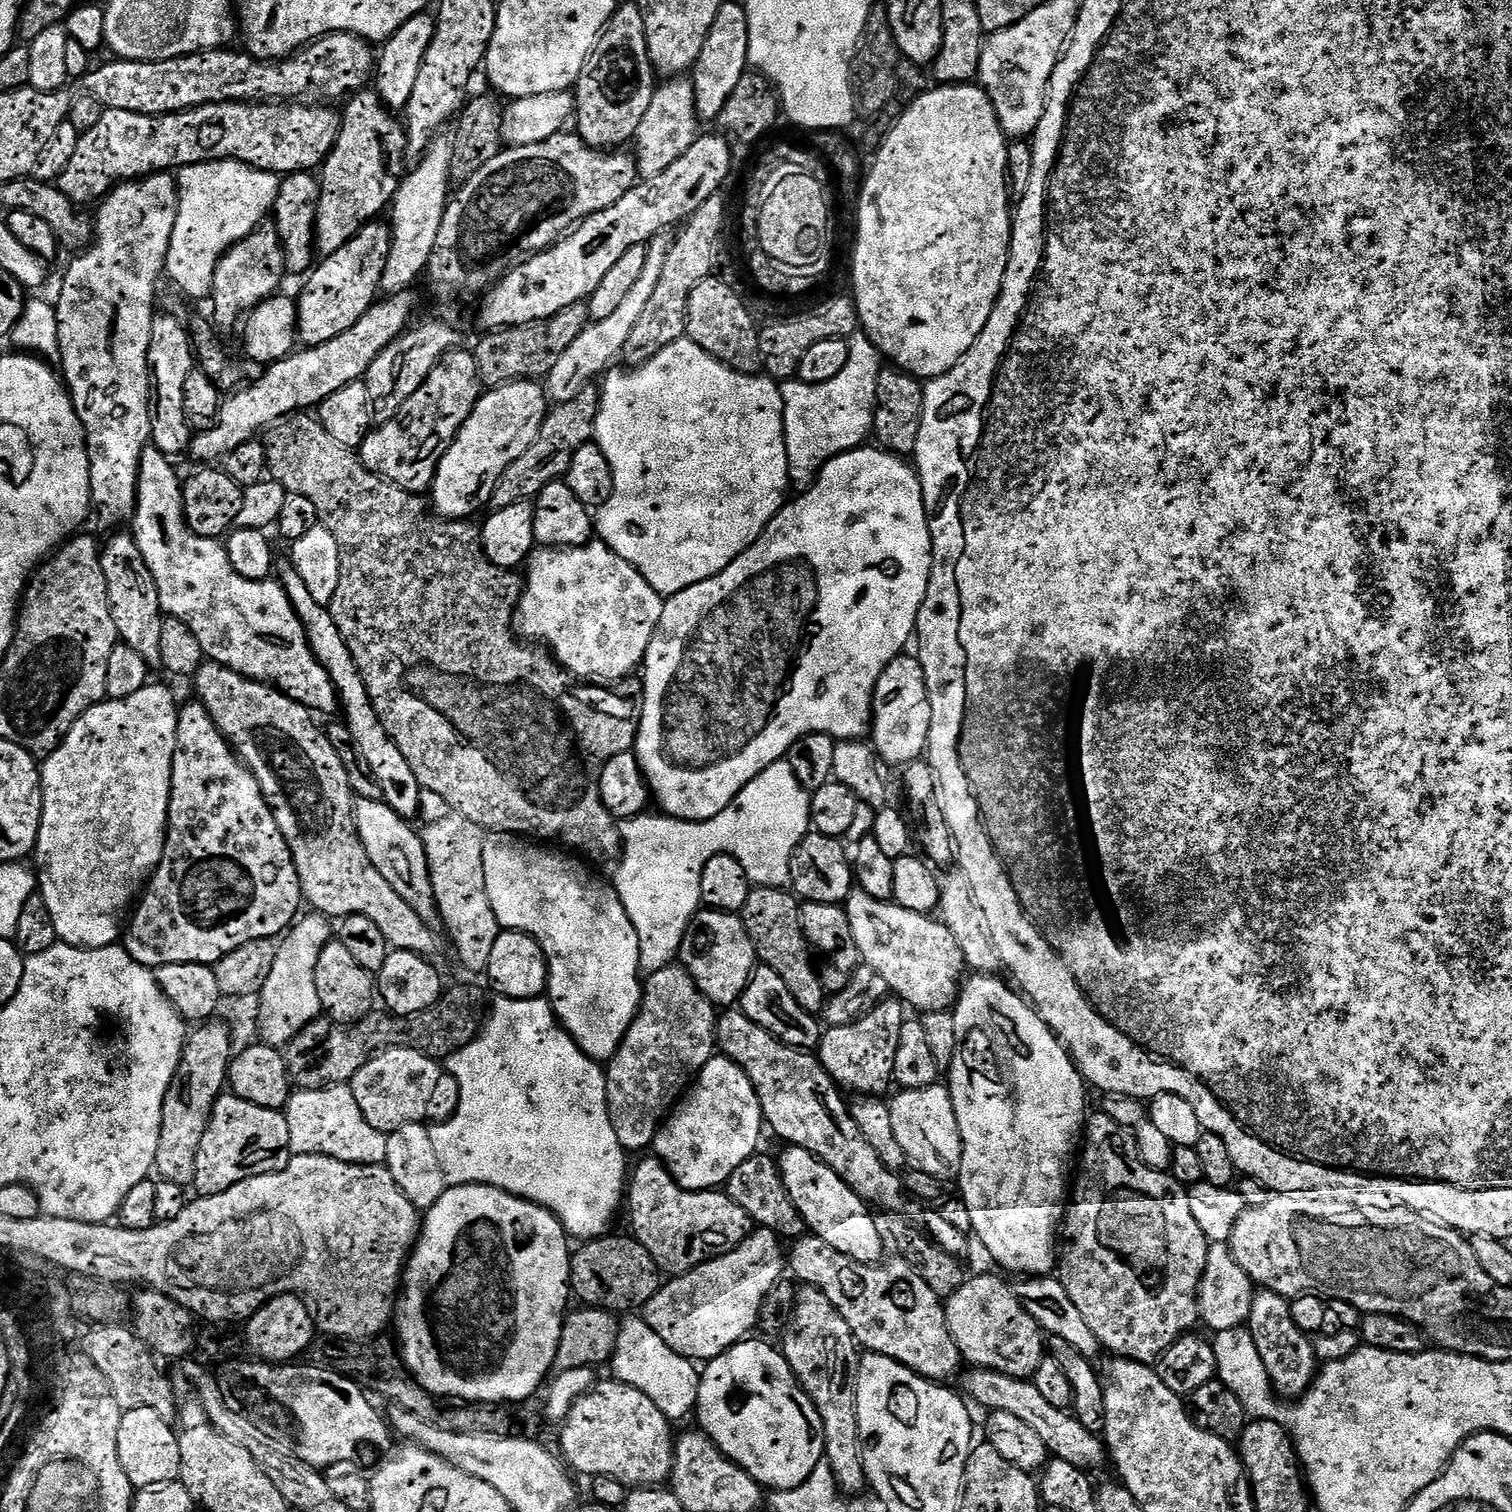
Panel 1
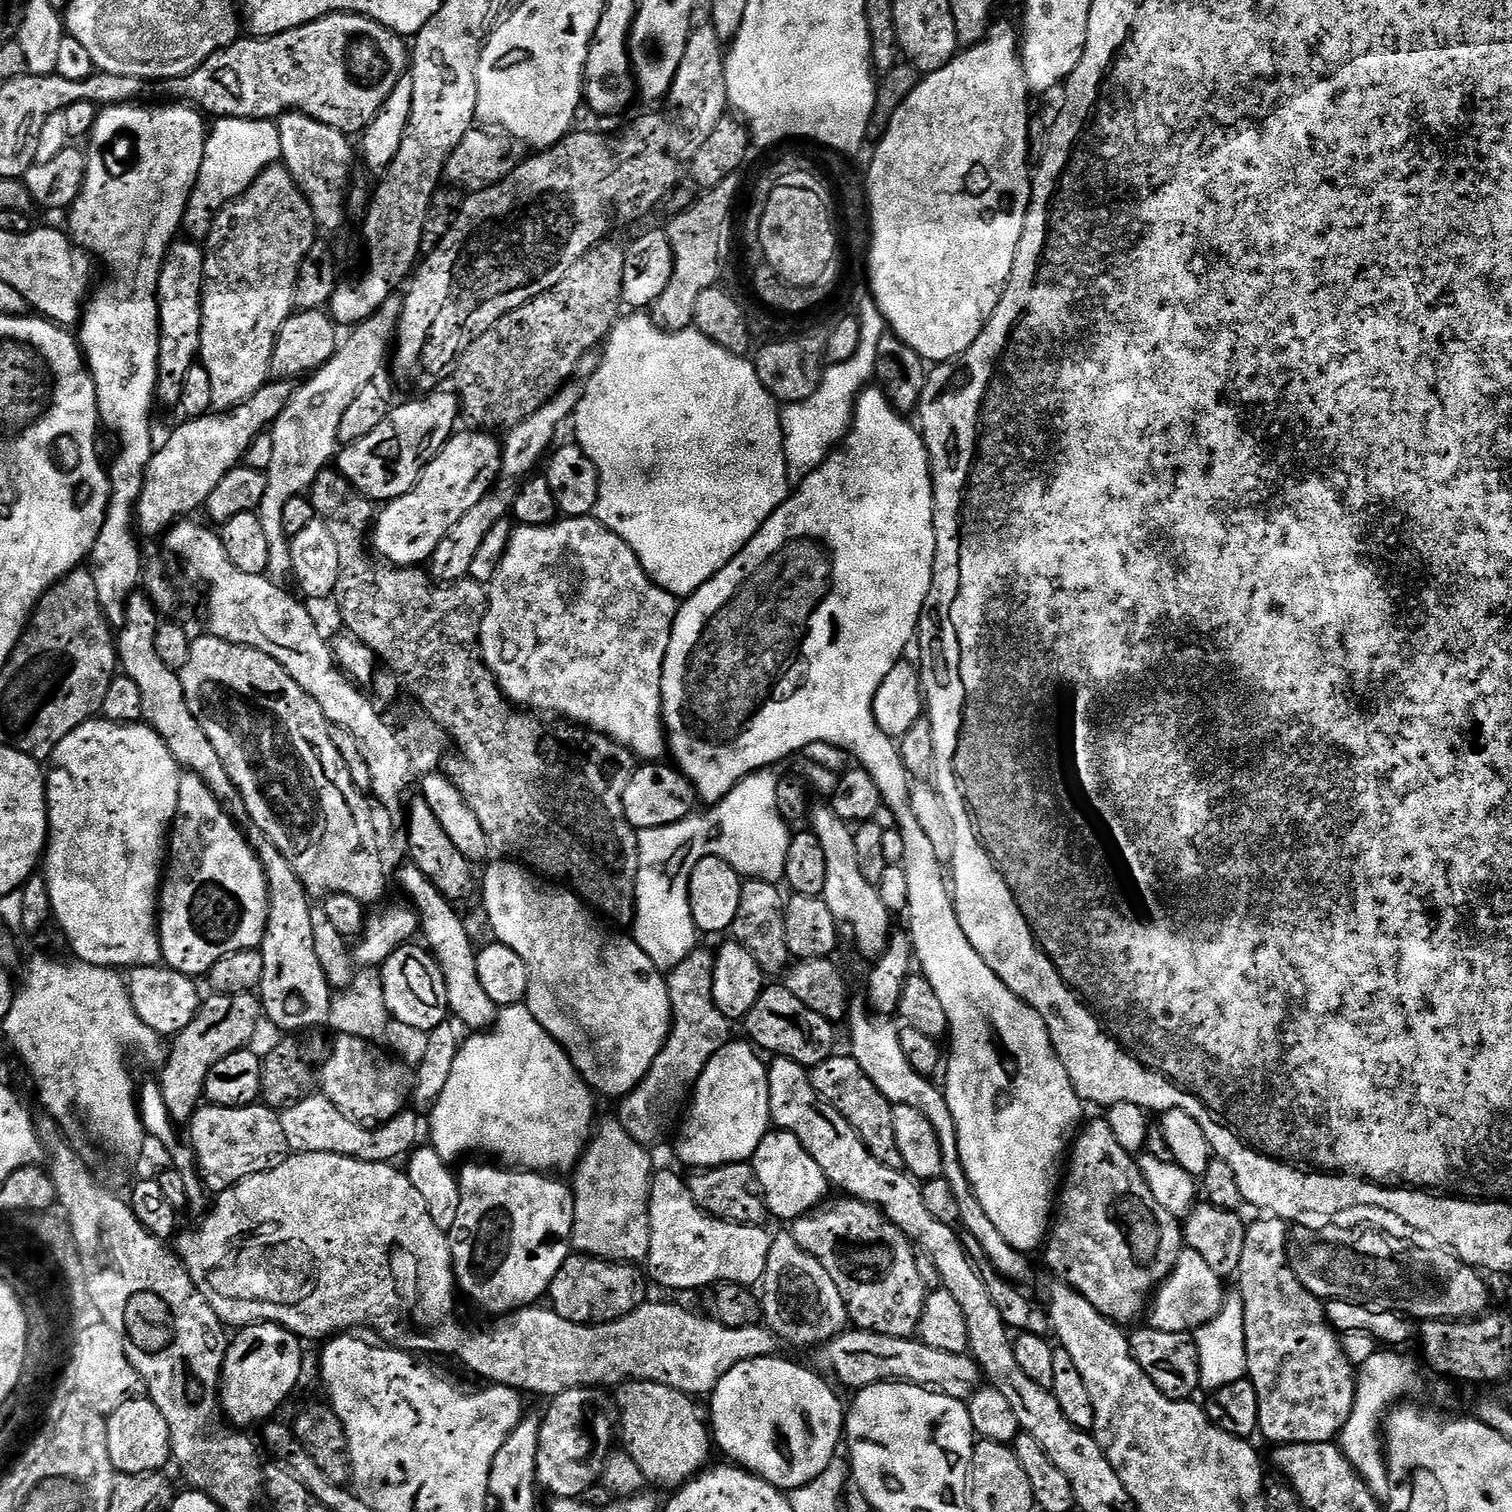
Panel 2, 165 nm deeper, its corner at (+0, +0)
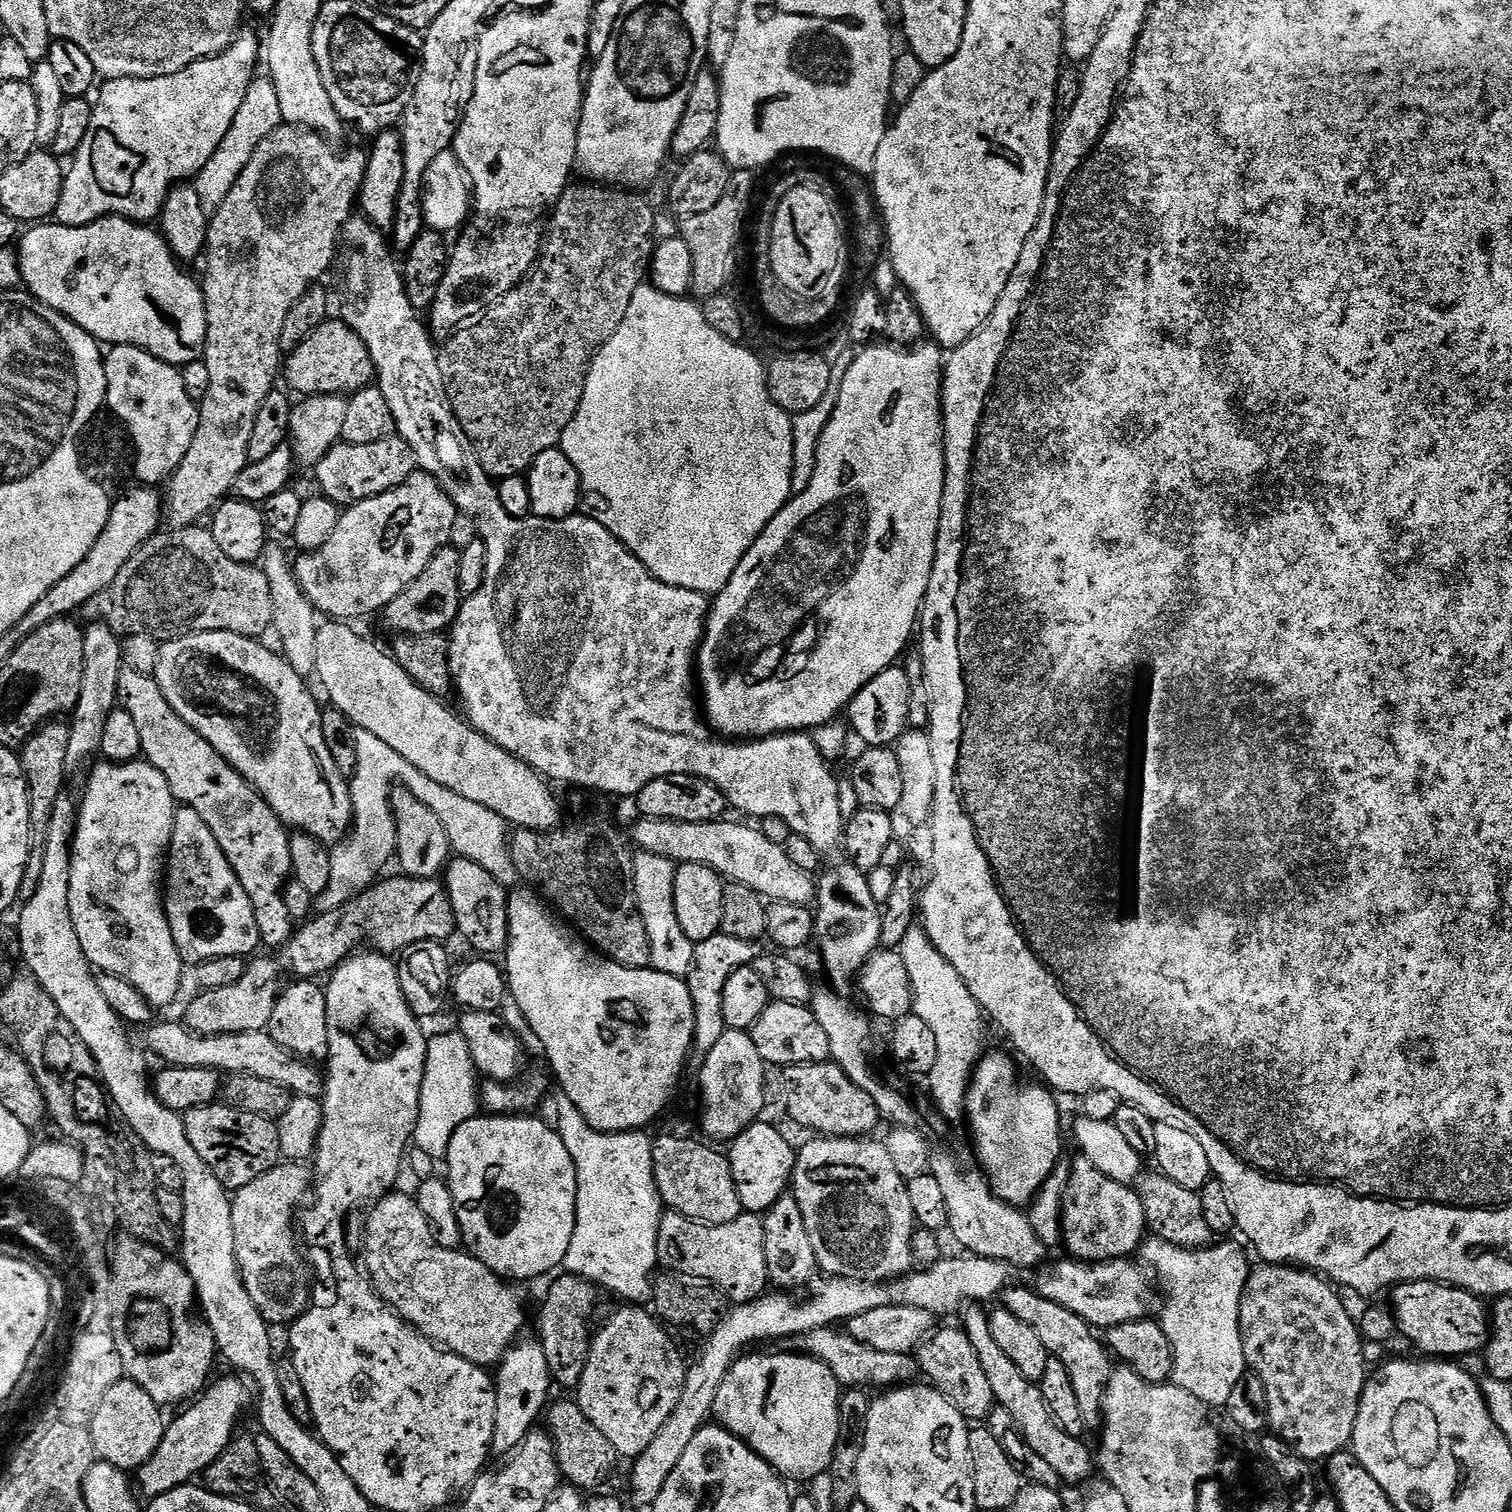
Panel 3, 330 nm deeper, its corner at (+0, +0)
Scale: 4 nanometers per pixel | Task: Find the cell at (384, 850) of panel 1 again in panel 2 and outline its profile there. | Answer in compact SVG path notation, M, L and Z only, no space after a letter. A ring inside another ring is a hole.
M411 862L400 872L400 888L409 896L411 907L420 917L420 932L424 936L423 943L442 970L442 978L446 978L446 1002L448 1011L457 1016L473 1033L482 1033L492 1027L498 1013L497 1006L490 1002L482 982L478 982L477 945L472 945L472 936L464 925L464 920L455 912L453 901L447 900L443 894L418 870Z

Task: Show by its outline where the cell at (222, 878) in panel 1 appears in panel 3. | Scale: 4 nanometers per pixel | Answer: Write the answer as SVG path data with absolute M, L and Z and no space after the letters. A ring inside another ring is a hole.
M193 808L176 809L163 894L170 930L185 961L199 962L223 956L248 958L261 947L254 906L246 890L242 890L242 882L238 882L238 874L234 874L222 846L218 846L218 838L214 838L210 826L206 826L202 814Z

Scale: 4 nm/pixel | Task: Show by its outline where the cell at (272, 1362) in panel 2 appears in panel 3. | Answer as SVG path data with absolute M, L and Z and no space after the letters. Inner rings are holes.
M231 1375L224 1376L221 1380L213 1379L200 1393L198 1399L189 1403L183 1409L185 1412L173 1424L171 1421L165 1427L158 1450L154 1450L152 1457L138 1469L140 1476L138 1488L141 1493L144 1491L148 1498L155 1498L187 1485L195 1481L192 1479L195 1476L197 1479L226 1451L237 1435L236 1423L239 1422L240 1415L247 1408L249 1411L254 1404L253 1385L239 1375Z

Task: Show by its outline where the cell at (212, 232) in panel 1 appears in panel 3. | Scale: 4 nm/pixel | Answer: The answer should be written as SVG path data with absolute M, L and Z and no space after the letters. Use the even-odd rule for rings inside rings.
M267 78L253 80L234 118L234 126L230 126L226 138L222 138L222 146L214 150L214 158L210 158L210 162L206 162L206 166L202 166L202 170L194 177L198 198L202 198L204 208L215 210L222 206L222 202L226 202L226 194L230 194L230 190L234 190L234 182L238 182L238 174L242 174L242 170L246 170L246 162L254 158L254 150L258 150L266 134L279 128L281 123L282 106L278 106L278 90L274 90L274 82Z

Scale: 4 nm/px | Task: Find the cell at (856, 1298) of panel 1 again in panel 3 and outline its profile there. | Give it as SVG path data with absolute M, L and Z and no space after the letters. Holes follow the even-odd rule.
M820 1136L808 1138L804 1145L799 1145L796 1153L796 1165L792 1171L791 1191L794 1193L799 1208L802 1210L802 1218L806 1222L806 1231L810 1233L810 1243L814 1245L817 1269L825 1277L841 1276L847 1280L861 1280L867 1284L882 1284L890 1280L898 1280L913 1271L912 1251L910 1250L910 1238L918 1225L914 1218L914 1210L910 1207L910 1194L908 1193L908 1181L894 1170L894 1161L890 1158L890 1150L879 1139L867 1136Z

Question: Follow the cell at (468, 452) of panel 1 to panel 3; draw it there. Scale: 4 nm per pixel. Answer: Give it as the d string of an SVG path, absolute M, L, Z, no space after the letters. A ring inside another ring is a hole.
M423 470L412 472L397 488L378 494L374 498L359 500L357 504L345 507L340 513L338 526L334 526L334 534L330 534L330 542L326 542L326 546L322 546L317 552L305 552L295 557L294 563L298 582L317 613L324 616L326 614L328 616L325 617L331 618L333 621L356 622L359 616L368 616L371 612L379 613L390 602L394 602L394 598L398 598L398 594L402 594L402 590L406 590L406 586L410 586L410 582L414 582L414 578L418 578L418 574L422 574L422 570L426 570L430 558L434 558L436 551L449 543L450 530L454 526L457 515L456 502L446 495L444 487L440 485L440 481L436 479L433 473Z

